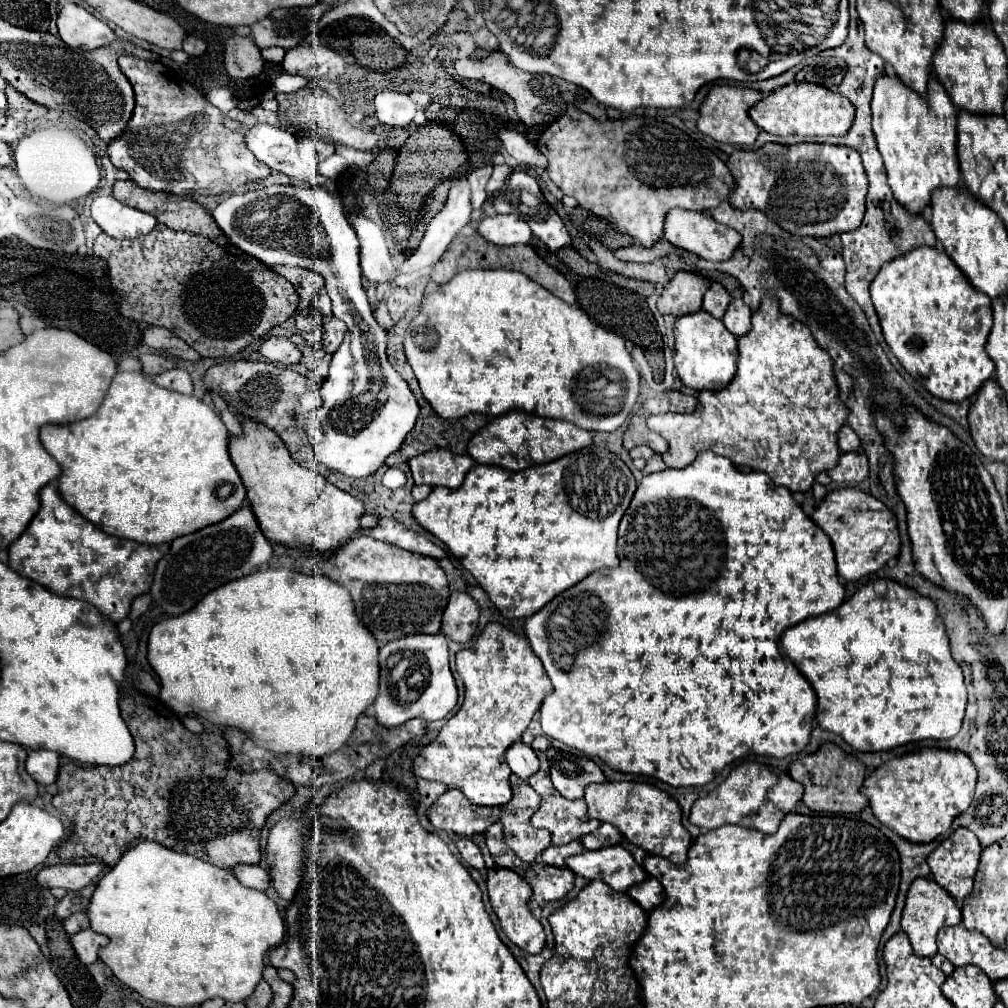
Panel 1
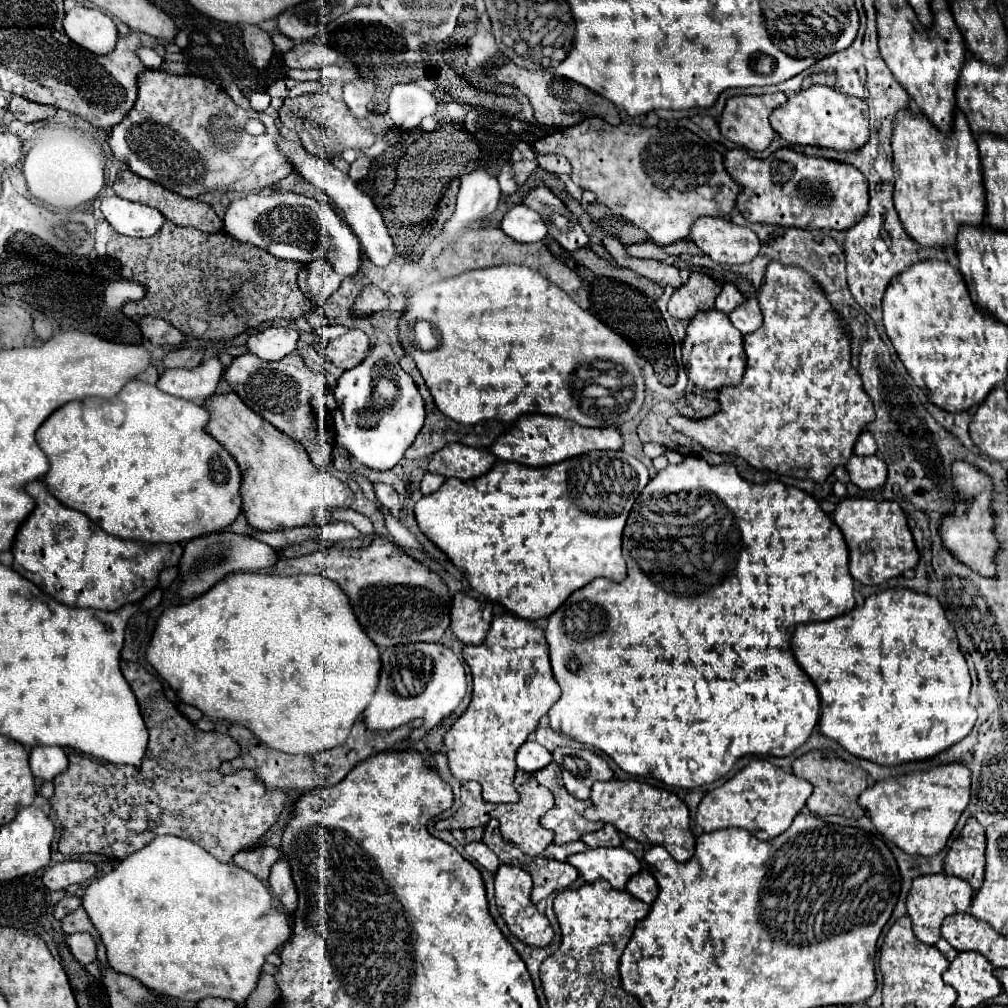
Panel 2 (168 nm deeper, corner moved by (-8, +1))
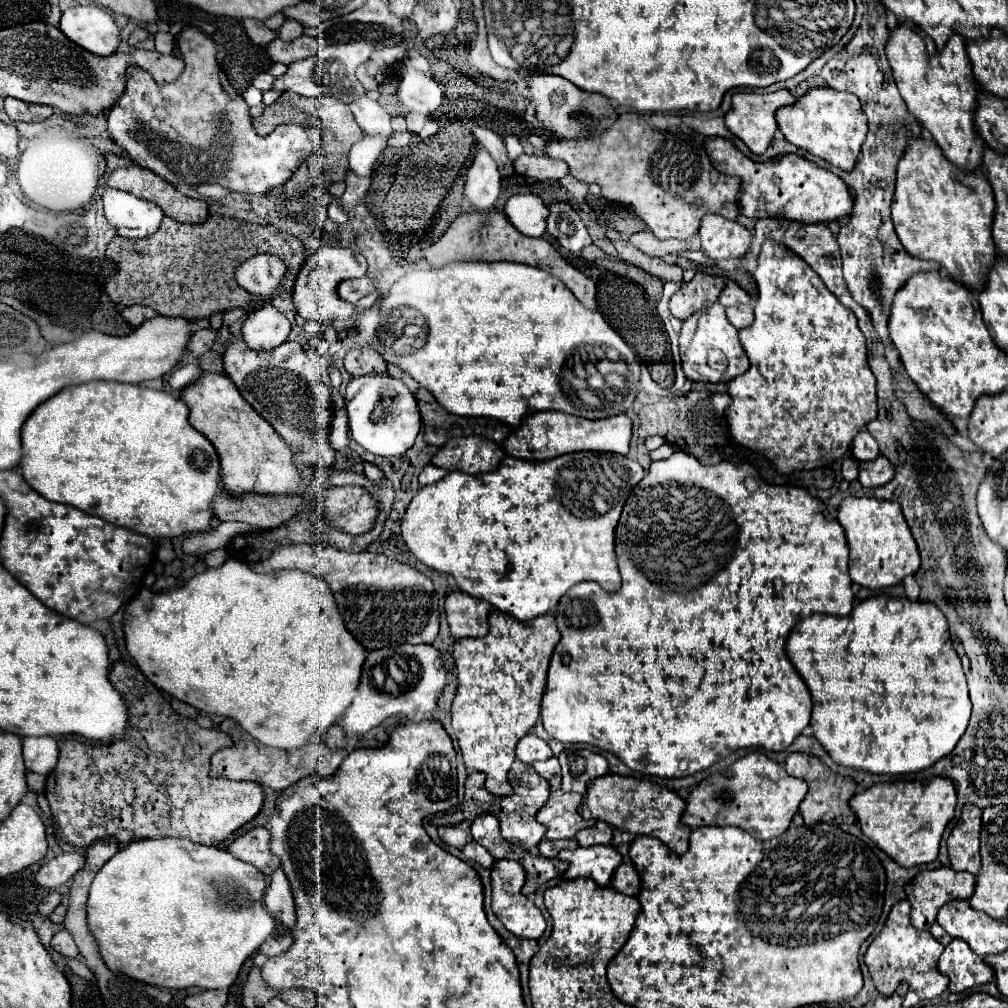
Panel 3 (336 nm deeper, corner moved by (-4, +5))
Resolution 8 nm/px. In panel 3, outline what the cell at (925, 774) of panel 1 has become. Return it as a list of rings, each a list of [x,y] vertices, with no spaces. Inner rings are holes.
[[[948,777],[876,783],[862,793],[856,793],[850,801],[850,807],[856,813],[860,829],[866,837],[870,837],[896,863],[912,867],[932,863],[938,857],[942,833],[954,817],[956,787]]]

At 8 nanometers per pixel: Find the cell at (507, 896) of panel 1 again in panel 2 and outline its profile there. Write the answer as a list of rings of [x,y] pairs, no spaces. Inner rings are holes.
[[[500,865],[494,877],[496,877],[496,905],[498,905],[502,919],[506,921],[508,929],[526,945],[546,947],[554,937],[554,929],[552,929],[550,921],[546,919],[546,915],[538,913],[538,909],[530,901],[532,877],[524,869],[514,867],[514,865]]]

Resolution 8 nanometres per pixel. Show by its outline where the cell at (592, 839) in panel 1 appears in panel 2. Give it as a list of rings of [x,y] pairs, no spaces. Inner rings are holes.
[[[604,825],[602,829],[598,829],[594,833],[586,833],[582,837],[582,841],[592,849],[596,849],[596,847],[618,847],[622,843],[620,833],[614,825]]]

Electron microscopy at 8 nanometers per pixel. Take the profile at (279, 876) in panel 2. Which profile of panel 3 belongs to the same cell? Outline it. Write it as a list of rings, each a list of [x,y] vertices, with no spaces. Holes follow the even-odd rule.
[[[278,867],[272,873],[270,885],[264,895],[264,905],[266,905],[268,913],[272,913],[280,923],[284,923],[286,927],[294,927],[294,921],[296,921],[294,899],[292,899],[290,883],[288,883],[282,867]]]

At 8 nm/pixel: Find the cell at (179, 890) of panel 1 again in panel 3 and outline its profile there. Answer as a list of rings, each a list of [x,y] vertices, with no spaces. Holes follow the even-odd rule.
[[[148,839],[148,841],[132,841],[128,843],[124,849],[120,849],[94,877],[92,885],[90,885],[90,895],[88,895],[88,903],[86,903],[86,911],[88,911],[88,927],[92,931],[92,935],[98,941],[100,947],[100,955],[106,961],[106,965],[112,971],[124,973],[132,979],[150,983],[150,985],[158,985],[158,987],[166,987],[166,989],[188,989],[188,987],[200,987],[200,989],[226,989],[230,987],[244,961],[258,951],[258,947],[272,937],[274,929],[276,929],[276,921],[274,917],[264,909],[262,897],[264,897],[264,889],[266,889],[266,881],[264,875],[250,863],[244,863],[236,857],[232,857],[228,851],[224,849],[216,849],[216,847],[204,847],[204,845],[196,845],[188,839]],[[240,893],[244,895],[242,903],[234,905],[232,901],[228,901],[228,897]]]

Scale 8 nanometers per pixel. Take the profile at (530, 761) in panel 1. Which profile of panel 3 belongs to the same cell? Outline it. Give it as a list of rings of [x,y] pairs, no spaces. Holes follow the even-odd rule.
[[[528,733],[522,737],[522,741],[516,745],[516,759],[522,763],[534,763],[534,761],[544,761],[552,757],[552,751],[544,739],[540,739],[534,733]]]

